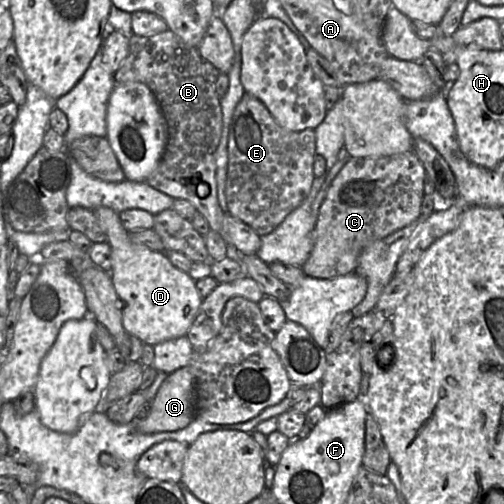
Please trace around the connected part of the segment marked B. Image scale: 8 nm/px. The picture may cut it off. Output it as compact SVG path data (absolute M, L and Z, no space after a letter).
M167 29L166 31L160 32L152 36L139 36L133 34L129 38L128 55L121 64L120 68L114 73L114 80L115 84L126 82L140 82L147 85L154 94L167 123L167 142L164 153L153 172L146 178L146 183L154 189L161 191L174 199L188 200L192 205L194 205L198 213L200 213L207 220L207 222L209 223L210 230L213 230L222 236L224 212L219 206L217 200L217 184L215 175L215 152L221 138L222 112L220 107L220 99L217 96L214 84L209 82L203 74L203 61L204 60L202 59L197 47L193 47L186 44L178 35L176 35L170 29Z

